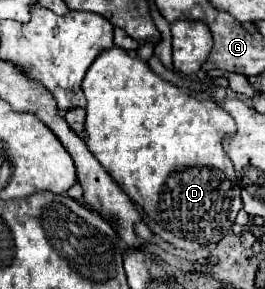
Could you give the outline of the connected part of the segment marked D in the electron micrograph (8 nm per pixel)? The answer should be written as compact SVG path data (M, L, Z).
M110 47L94 59L88 69L82 89L86 95L86 135L88 149L112 175L118 187L140 205L146 215L168 229L170 233L196 241L200 245L214 245L222 235L230 233L236 213L242 209L240 187L234 175L230 157L224 151L224 139L234 135L234 119L214 101L192 99L188 89L178 89L158 77L146 61L132 57L120 47Z

